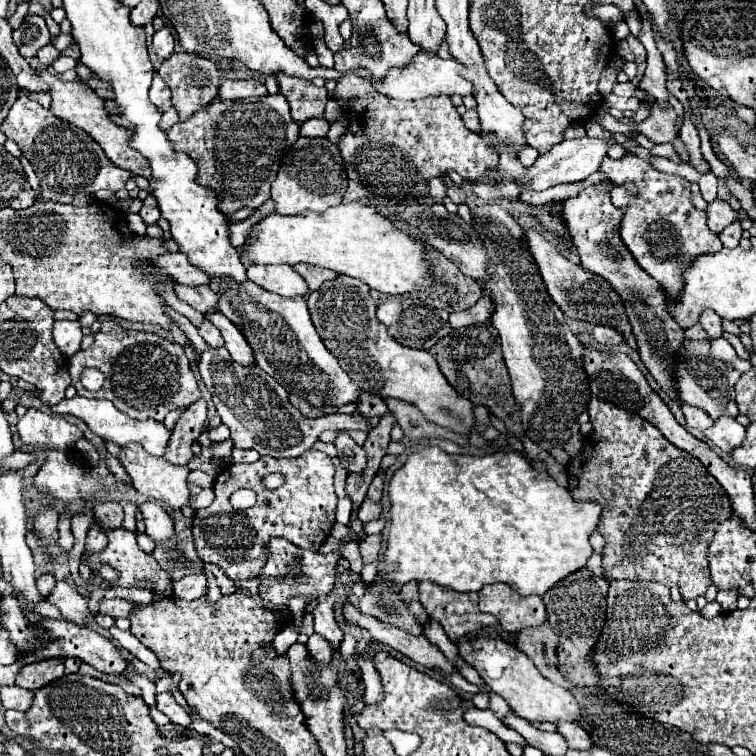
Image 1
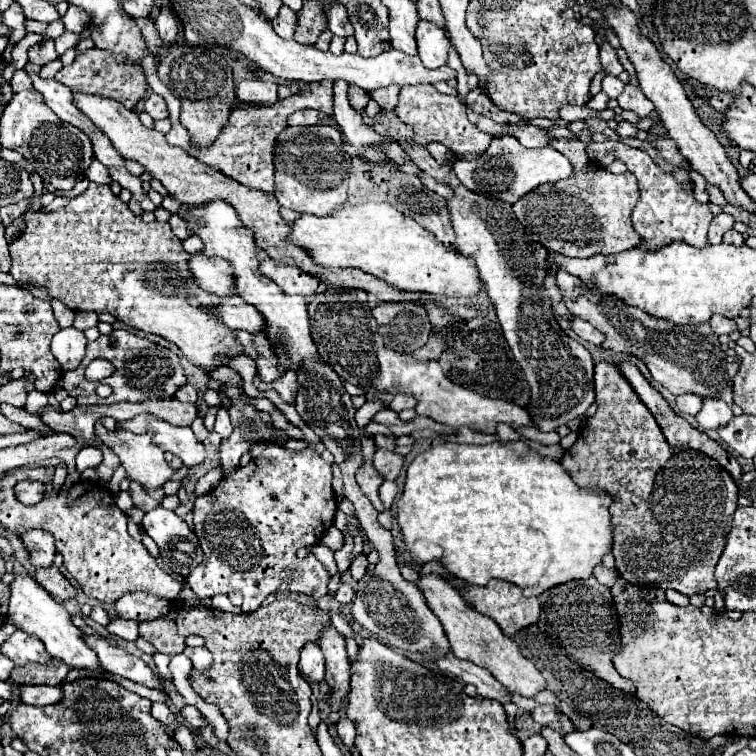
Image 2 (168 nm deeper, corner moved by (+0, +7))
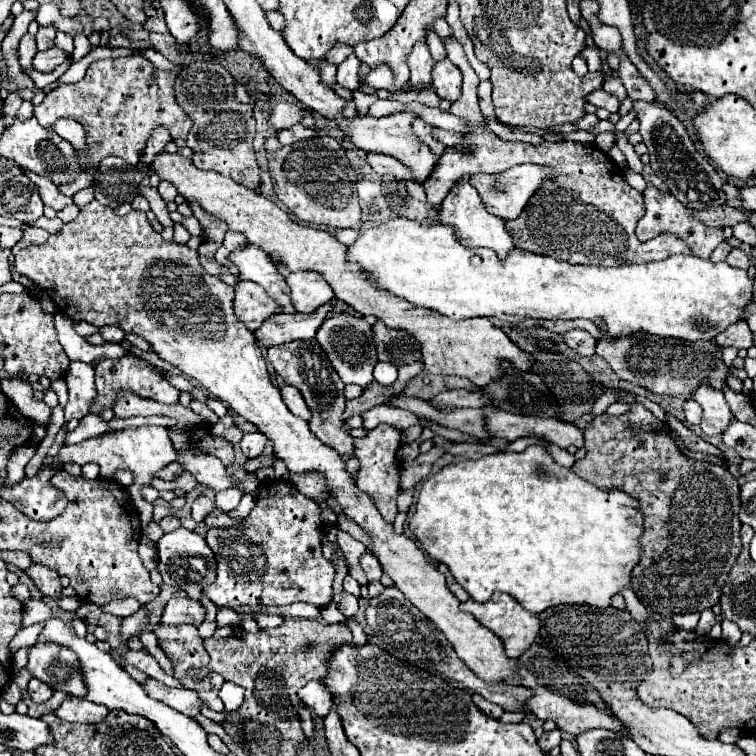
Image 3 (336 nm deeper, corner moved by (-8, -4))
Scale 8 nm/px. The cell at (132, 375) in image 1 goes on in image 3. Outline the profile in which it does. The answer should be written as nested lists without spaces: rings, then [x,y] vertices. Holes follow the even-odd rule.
[[[124,355],[120,359],[104,359],[104,361],[100,361],[96,365],[96,389],[98,389],[98,395],[96,395],[96,403],[92,405],[92,413],[100,413],[104,407],[112,407],[112,403],[116,401],[118,391],[122,391],[122,389],[136,391],[136,395],[142,395],[142,397],[152,399],[152,401],[168,403],[168,405],[176,403],[178,393],[180,393],[168,381],[164,381],[158,373],[154,373],[144,359],[134,357],[134,355]]]

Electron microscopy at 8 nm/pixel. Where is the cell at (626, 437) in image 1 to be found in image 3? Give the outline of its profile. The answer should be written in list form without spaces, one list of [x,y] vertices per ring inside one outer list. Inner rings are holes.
[[[624,393],[620,401],[630,403],[632,409],[620,417],[600,415],[592,419],[592,423],[584,429],[586,457],[582,461],[576,461],[572,471],[604,491],[622,489],[624,493],[640,501],[640,507],[644,511],[644,535],[640,537],[644,553],[640,563],[632,571],[632,589],[642,605],[650,613],[660,613],[666,617],[682,615],[680,611],[700,613],[704,609],[710,609],[720,601],[722,587],[742,547],[742,523],[738,519],[740,483],[728,467],[684,459],[684,455],[680,455],[676,447],[672,447],[672,439],[664,439],[664,435],[636,435],[636,431],[628,431],[626,423],[658,423],[658,419],[644,405],[636,403],[628,393]]]

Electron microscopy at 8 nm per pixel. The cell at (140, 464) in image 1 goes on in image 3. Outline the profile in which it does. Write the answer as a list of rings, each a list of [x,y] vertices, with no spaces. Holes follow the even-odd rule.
[[[144,425],[144,427],[128,427],[128,429],[122,429],[122,431],[112,431],[112,433],[104,433],[104,435],[98,435],[98,437],[92,437],[92,439],[84,439],[82,443],[78,445],[68,445],[68,447],[62,447],[60,453],[58,453],[58,463],[78,463],[78,465],[84,465],[84,463],[98,463],[100,465],[100,478],[112,479],[114,471],[116,469],[130,469],[134,473],[134,487],[136,491],[130,491],[130,497],[140,513],[140,523],[142,527],[146,527],[152,519],[152,505],[146,503],[142,497],[140,497],[140,489],[142,485],[148,485],[150,479],[156,477],[156,473],[166,467],[168,463],[176,461],[178,459],[178,453],[176,449],[172,447],[172,441],[168,437],[168,431],[162,429],[162,427],[154,427],[154,425]]]

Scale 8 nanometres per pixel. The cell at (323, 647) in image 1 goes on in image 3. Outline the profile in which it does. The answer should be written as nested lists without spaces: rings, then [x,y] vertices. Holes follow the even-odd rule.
[[[310,681],[306,683],[300,691],[298,691],[300,701],[310,707],[318,717],[326,717],[330,707],[332,707],[332,695],[330,691],[324,687],[322,681]]]

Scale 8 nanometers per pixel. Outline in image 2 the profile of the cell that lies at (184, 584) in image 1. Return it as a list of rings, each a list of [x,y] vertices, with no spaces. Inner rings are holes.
[[[268,444],[258,458],[252,458],[246,466],[240,466],[230,476],[224,476],[212,492],[198,496],[192,510],[194,534],[198,536],[204,560],[186,576],[186,584],[192,592],[204,600],[216,594],[240,590],[244,594],[242,612],[256,610],[272,592],[304,592],[314,598],[328,594],[330,576],[312,554],[312,546],[322,540],[328,528],[324,514],[330,512],[332,520],[336,514],[336,498],[330,482],[332,468],[318,452],[310,448],[294,452],[286,446]]]

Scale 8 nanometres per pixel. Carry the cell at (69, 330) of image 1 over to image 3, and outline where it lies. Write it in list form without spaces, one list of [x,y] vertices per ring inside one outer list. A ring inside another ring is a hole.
[[[72,361],[66,373],[66,385],[68,385],[68,403],[64,407],[66,421],[70,419],[82,419],[90,413],[90,407],[96,397],[94,387],[94,365]]]

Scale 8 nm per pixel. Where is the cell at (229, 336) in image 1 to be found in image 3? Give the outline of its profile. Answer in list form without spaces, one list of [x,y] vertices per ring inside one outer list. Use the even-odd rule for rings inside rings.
[[[286,385],[282,391],[282,399],[284,399],[284,403],[288,405],[288,409],[294,413],[294,415],[298,415],[298,417],[302,417],[302,419],[306,419],[306,421],[310,421],[310,417],[312,417],[312,413],[308,411],[308,405],[304,403],[304,399],[302,399],[302,395],[292,387],[292,385]]]

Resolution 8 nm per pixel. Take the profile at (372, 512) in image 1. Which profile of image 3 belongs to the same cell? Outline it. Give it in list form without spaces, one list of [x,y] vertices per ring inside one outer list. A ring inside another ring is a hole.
[[[392,425],[374,427],[372,431],[366,433],[366,437],[354,439],[354,453],[360,459],[360,471],[358,471],[356,485],[374,499],[380,515],[388,523],[392,523],[396,513],[398,513],[396,497],[400,493],[400,459],[398,459],[400,445],[402,445],[400,429],[396,429]]]

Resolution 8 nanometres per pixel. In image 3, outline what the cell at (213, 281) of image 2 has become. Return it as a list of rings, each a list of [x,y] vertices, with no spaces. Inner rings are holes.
[[[240,281],[234,287],[234,311],[244,321],[244,325],[254,333],[268,317],[280,313],[280,305],[266,295],[266,291],[252,283],[252,281]]]

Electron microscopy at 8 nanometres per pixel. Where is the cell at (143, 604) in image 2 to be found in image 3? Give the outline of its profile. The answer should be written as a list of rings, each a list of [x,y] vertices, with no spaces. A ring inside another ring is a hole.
[[[172,597],[164,609],[162,621],[164,625],[182,625],[182,623],[190,623],[190,625],[200,625],[206,619],[206,609],[190,599],[190,597]]]

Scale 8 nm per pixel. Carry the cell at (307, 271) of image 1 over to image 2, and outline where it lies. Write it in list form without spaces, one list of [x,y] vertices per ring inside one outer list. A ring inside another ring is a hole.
[[[72,88],[72,96],[74,96],[74,106],[84,116],[88,116],[100,132],[104,132],[110,138],[114,150],[120,156],[124,156],[126,160],[134,160],[134,162],[142,164],[144,170],[148,174],[152,174],[152,178],[160,180],[164,184],[164,188],[170,194],[174,194],[176,200],[186,202],[186,204],[206,204],[208,200],[222,198],[228,204],[232,204],[238,212],[238,216],[240,216],[242,226],[252,230],[256,246],[262,248],[270,258],[278,260],[278,262],[284,262],[284,264],[290,264],[290,266],[298,266],[300,270],[316,276],[326,288],[362,288],[366,292],[376,294],[378,300],[382,300],[382,302],[424,304],[428,308],[428,316],[430,316],[432,326],[434,326],[432,332],[440,332],[442,328],[446,328],[454,322],[454,316],[450,312],[446,312],[446,310],[442,310],[434,304],[434,296],[428,296],[428,294],[418,296],[418,294],[410,294],[410,292],[400,292],[400,290],[386,286],[382,280],[378,280],[378,278],[374,278],[374,276],[370,276],[370,274],[366,274],[358,268],[320,268],[320,266],[316,266],[314,260],[308,256],[308,252],[304,252],[302,248],[284,244],[284,236],[288,234],[288,222],[284,222],[282,216],[278,214],[280,204],[276,202],[274,196],[250,190],[250,188],[242,186],[236,180],[228,180],[228,176],[222,176],[222,172],[218,172],[212,166],[196,160],[194,156],[190,156],[182,148],[168,146],[168,142],[164,140],[164,134],[160,134],[152,128],[146,128],[132,110],[128,110],[124,104],[120,104],[112,98],[104,98],[104,96],[98,96],[98,94],[84,94],[76,88]]]

